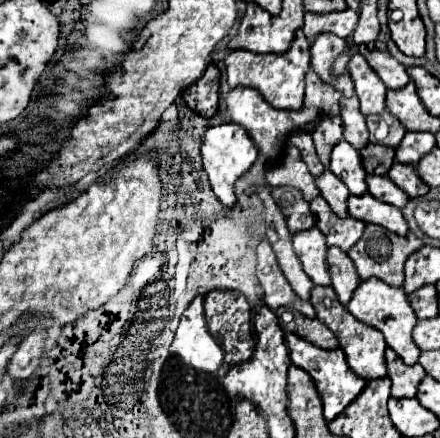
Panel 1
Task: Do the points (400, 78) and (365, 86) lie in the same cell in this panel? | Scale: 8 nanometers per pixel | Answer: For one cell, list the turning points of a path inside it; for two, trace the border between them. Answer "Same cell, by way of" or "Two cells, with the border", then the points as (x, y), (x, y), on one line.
Two cells, with the border (359, 53), (364, 56), (365, 61), (368, 61), (368, 64), (376, 72), (377, 77), (380, 77), (380, 80), (386, 85), (387, 90)

